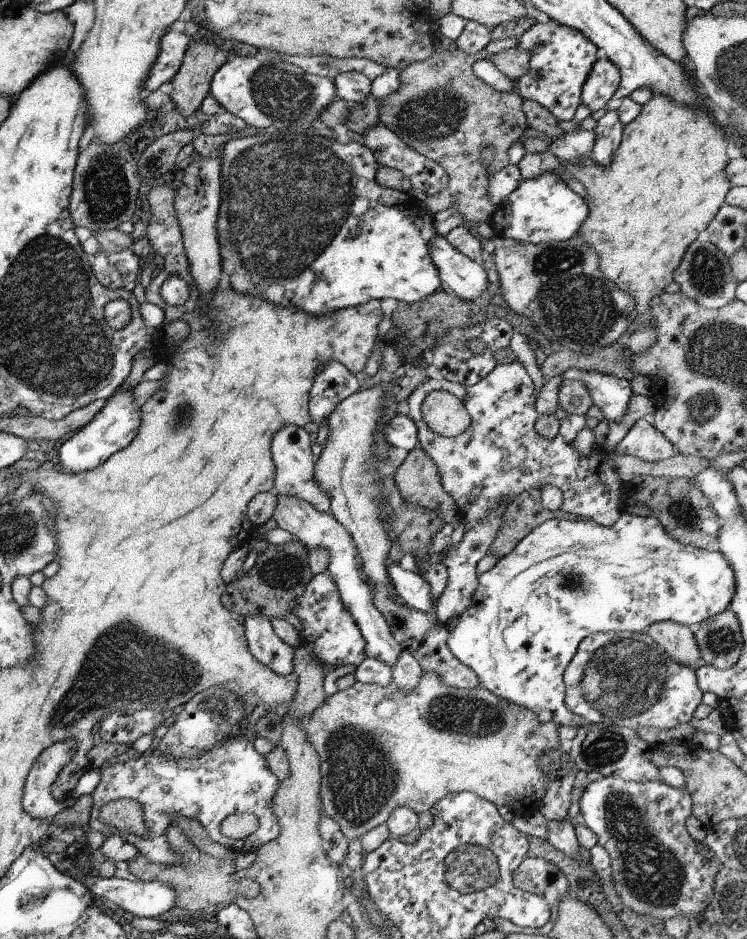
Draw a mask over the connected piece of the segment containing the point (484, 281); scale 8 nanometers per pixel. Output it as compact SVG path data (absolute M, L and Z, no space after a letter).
M438 234L430 240L429 251L447 290L464 301L483 303L488 290L488 275L480 262L468 258L456 250L446 237Z

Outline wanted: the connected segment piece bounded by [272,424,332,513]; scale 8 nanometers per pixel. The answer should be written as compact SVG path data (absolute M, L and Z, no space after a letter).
M288 424L274 436L272 444L273 461L277 468L276 486L273 492L282 496L294 496L306 500L320 512L330 513L332 498L324 492L314 478L314 454L310 447L310 436L302 427Z

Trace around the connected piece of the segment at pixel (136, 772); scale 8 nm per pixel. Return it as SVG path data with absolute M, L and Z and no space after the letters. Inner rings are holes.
M235 734L228 736L228 740L219 744L218 748L213 748L212 752L200 754L198 757L191 757L190 759L166 758L164 754L159 756L150 754L150 756L130 758L127 761L114 759L108 767L103 764L102 772L100 772L102 780L100 780L98 786L91 794L93 805L89 818L90 831L98 830L107 838L110 832L96 813L105 804L112 803L118 799L130 798L130 800L136 800L136 802L140 802L144 806L143 812L146 812L146 816L156 812L156 806L158 806L158 812L166 814L166 816L176 818L180 814L197 820L206 829L207 835L214 842L218 842L218 844L222 844L226 848L234 849L239 854L257 851L262 845L276 839L280 834L279 823L275 821L275 817L272 815L273 799L276 798L280 782L272 770L268 768L265 758L266 755L259 754L254 749L253 738ZM238 812L252 812L257 815L258 830L252 832L246 838L231 839L220 832L220 824L226 817Z

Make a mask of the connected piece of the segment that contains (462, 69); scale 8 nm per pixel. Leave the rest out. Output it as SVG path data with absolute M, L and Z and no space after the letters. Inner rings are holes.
M437 49L428 60L414 62L406 66L399 73L400 88L396 92L390 92L379 104L379 122L387 126L399 136L406 146L412 148L442 165L448 174L449 182L444 190L438 192L432 200L425 202L424 206L431 214L455 208L468 222L480 224L489 222L491 215L497 206L492 206L488 200L488 178L490 174L498 172L508 163L508 149L523 135L527 129L526 114L522 112L523 98L516 92L504 92L497 86L486 84L476 76L473 66L479 60L488 58L486 49L476 52L465 50L443 50ZM492 146L494 148L494 159L491 164L482 164L482 150Z

